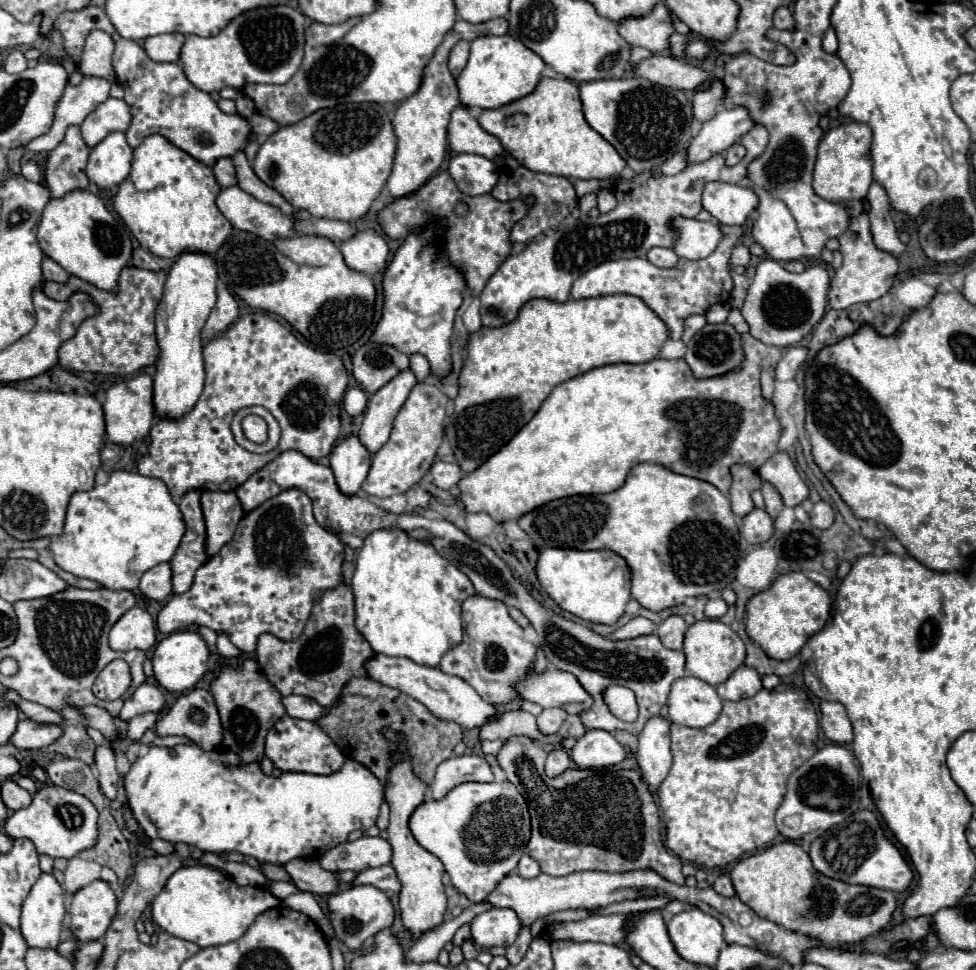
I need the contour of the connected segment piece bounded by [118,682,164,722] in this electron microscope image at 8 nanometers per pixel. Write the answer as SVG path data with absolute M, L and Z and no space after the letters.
M142 684L126 702L124 702L124 708L120 710L118 718L128 722L130 718L138 716L138 714L146 714L146 712L154 712L158 714L164 706L164 694L158 686L154 684Z

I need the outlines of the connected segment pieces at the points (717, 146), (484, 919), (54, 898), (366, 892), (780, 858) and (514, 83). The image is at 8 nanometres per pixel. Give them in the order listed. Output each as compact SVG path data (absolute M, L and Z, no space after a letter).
M744 106L718 110L716 116L706 120L702 130L692 138L688 146L688 162L704 162L714 154L726 152L754 126L756 122Z
M490 908L472 920L472 938L478 946L510 946L522 924L512 908Z
M42 874L22 904L20 932L32 948L56 948L66 916L64 890L52 874Z
M352 886L340 890L328 898L328 908L336 938L344 942L350 950L358 950L366 938L372 938L376 932L390 928L394 922L394 908L390 898L374 886Z
M790 840L742 858L732 868L730 878L736 896L760 918L830 946L868 940L890 922L896 908L896 896L890 890L852 886L818 874L810 856Z
M480 36L470 42L470 58L456 84L460 102L476 108L500 108L514 100L528 96L546 68L544 60L512 36Z

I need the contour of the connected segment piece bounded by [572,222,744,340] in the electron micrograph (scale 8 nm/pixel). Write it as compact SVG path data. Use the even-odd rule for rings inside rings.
M716 222L720 232L726 232L722 236L716 250L704 258L704 260L686 260L680 258L674 268L662 270L654 264L650 264L646 258L630 258L630 260L610 260L604 264L598 264L596 268L584 272L574 284L572 284L572 298L596 298L606 294L632 294L642 298L668 326L670 338L680 340L684 330L684 320L690 314L704 314L712 304L726 304L730 300L732 292L732 276L728 270L730 254L734 244L744 234L742 226L726 226ZM670 272L670 276L668 276Z

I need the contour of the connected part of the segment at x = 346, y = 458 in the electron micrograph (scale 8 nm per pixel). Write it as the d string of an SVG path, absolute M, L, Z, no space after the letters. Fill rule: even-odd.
M348 436L330 454L330 468L342 494L354 496L362 488L370 468L370 454L360 444L358 436Z

